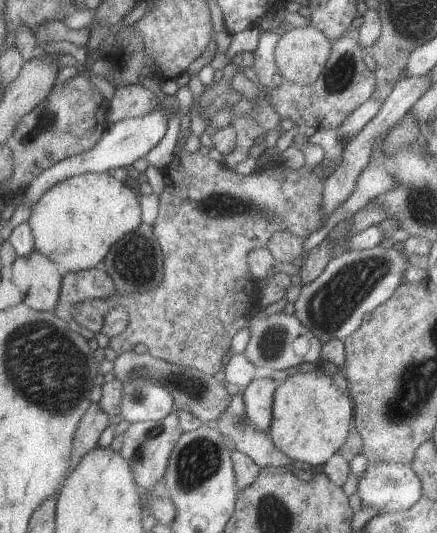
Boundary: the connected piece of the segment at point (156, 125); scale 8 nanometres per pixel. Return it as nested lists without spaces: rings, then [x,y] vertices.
[[[162,107],[155,109],[139,118],[120,118],[115,122],[109,123],[107,129],[102,132],[100,139],[85,152],[64,158],[57,161],[54,165],[47,167],[38,177],[35,177],[27,185],[23,195],[22,204],[30,204],[31,207],[35,201],[55,183],[64,181],[70,176],[75,176],[84,172],[106,172],[113,167],[126,167],[131,165],[139,157],[145,157],[146,153],[160,141],[160,138],[166,131],[168,116],[165,115]]]

